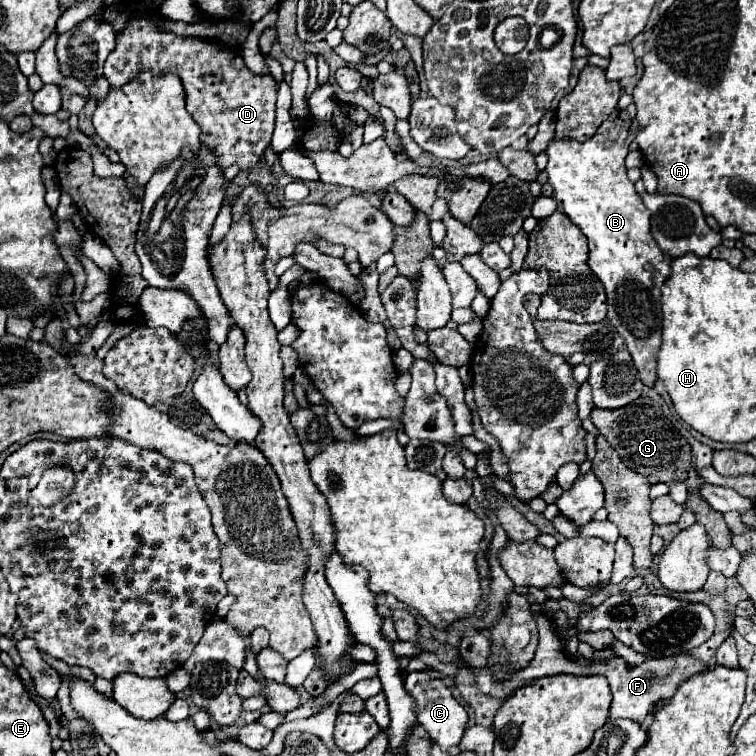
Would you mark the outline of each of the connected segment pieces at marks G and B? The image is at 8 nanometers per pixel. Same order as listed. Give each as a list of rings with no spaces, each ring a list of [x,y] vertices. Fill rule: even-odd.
[[[644,398],[640,404],[628,404],[618,410],[602,410],[594,408],[590,420],[606,436],[610,446],[618,450],[622,462],[648,478],[648,482],[684,482],[688,478],[688,468],[692,464],[690,444],[680,434],[678,426],[664,416],[664,410],[652,398]]]
[[[616,108],[586,142],[570,138],[550,140],[546,148],[546,174],[548,184],[554,188],[558,208],[588,238],[588,266],[606,288],[608,320],[624,338],[642,382],[652,386],[656,380],[656,352],[662,334],[662,286],[670,276],[670,260],[678,257],[664,256],[662,250],[658,250],[650,234],[650,212],[626,176],[624,158],[628,146],[624,140],[628,128],[630,118],[626,110]]]

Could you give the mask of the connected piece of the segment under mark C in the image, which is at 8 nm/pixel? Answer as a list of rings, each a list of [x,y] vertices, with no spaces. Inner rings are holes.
[[[410,672],[404,680],[404,688],[416,700],[418,724],[430,734],[432,742],[436,742],[444,752],[450,752],[454,746],[458,746],[464,736],[464,730],[466,730],[468,714],[466,714],[464,706],[452,696],[450,688],[442,680],[430,678],[422,672]]]

